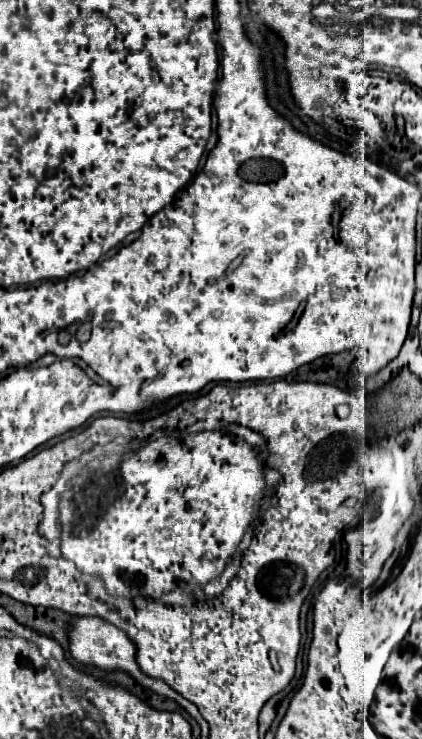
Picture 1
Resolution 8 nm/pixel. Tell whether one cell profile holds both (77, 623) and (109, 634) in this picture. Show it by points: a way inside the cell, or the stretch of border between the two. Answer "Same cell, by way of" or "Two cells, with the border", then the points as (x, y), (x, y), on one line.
Same cell, by way of (103, 634)

